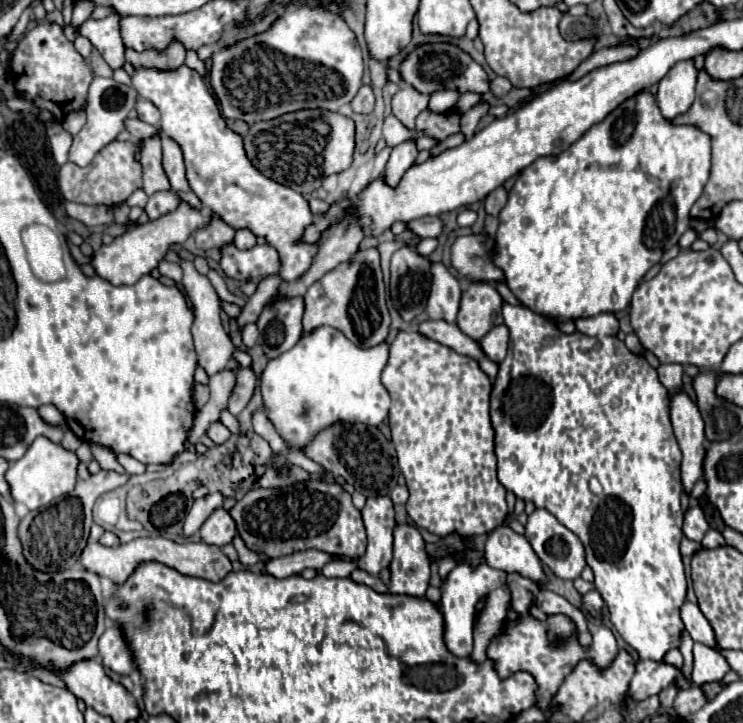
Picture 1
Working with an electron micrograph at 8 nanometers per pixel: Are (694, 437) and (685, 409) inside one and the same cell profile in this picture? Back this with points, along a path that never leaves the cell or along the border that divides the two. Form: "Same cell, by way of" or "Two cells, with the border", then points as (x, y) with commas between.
Same cell, by way of (696, 420)

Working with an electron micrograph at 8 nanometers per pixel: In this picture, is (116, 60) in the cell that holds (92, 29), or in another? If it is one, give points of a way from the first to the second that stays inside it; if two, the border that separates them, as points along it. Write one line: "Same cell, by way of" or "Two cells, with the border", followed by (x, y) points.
Same cell, by way of (108, 43)

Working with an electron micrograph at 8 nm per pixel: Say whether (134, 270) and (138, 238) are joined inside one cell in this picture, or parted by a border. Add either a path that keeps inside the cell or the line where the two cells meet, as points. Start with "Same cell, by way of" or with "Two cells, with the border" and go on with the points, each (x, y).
Same cell, by way of (135, 254)

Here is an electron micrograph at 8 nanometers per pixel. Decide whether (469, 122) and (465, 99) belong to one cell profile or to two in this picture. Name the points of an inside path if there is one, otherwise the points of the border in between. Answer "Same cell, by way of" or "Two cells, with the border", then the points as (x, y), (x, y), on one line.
Two cells, with the border (461, 113), (467, 112), (468, 110), (470, 110), (470, 108), (472, 108), (472, 106), (475, 106), (476, 104), (480, 103)

